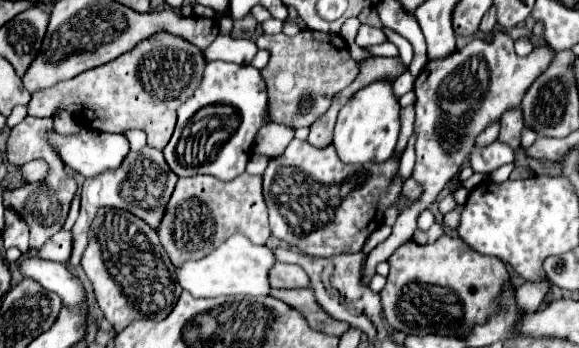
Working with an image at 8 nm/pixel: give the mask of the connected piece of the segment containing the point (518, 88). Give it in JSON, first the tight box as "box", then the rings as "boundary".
{"box":[362,30,556,286],"boundary":[[[494,30],[490,40],[474,38],[462,50],[442,58],[430,60],[420,76],[414,82],[416,92],[416,120],[414,120],[414,134],[416,134],[416,166],[412,178],[424,188],[424,194],[414,202],[408,210],[404,210],[396,224],[392,226],[392,234],[378,244],[364,262],[362,270],[362,284],[368,286],[372,276],[376,274],[376,266],[392,256],[392,252],[412,238],[416,228],[416,218],[422,210],[426,210],[436,196],[446,188],[446,184],[458,176],[462,162],[470,154],[476,136],[492,122],[500,120],[502,112],[514,108],[522,102],[524,92],[530,84],[544,72],[548,62],[556,52],[542,46],[532,50],[526,58],[514,54],[512,38],[506,32]]]}

